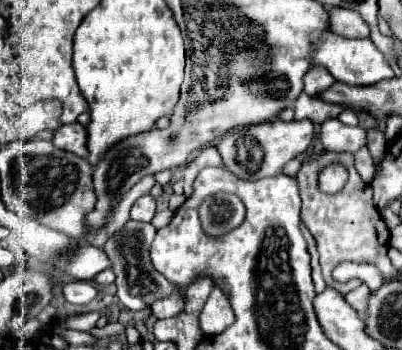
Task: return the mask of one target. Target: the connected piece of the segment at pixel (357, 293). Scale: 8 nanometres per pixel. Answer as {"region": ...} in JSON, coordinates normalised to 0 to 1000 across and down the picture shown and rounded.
{"region":[[[903,811],[863,837],[858,854],[893,897],[910,897],[918,846],[920,826]]]}

